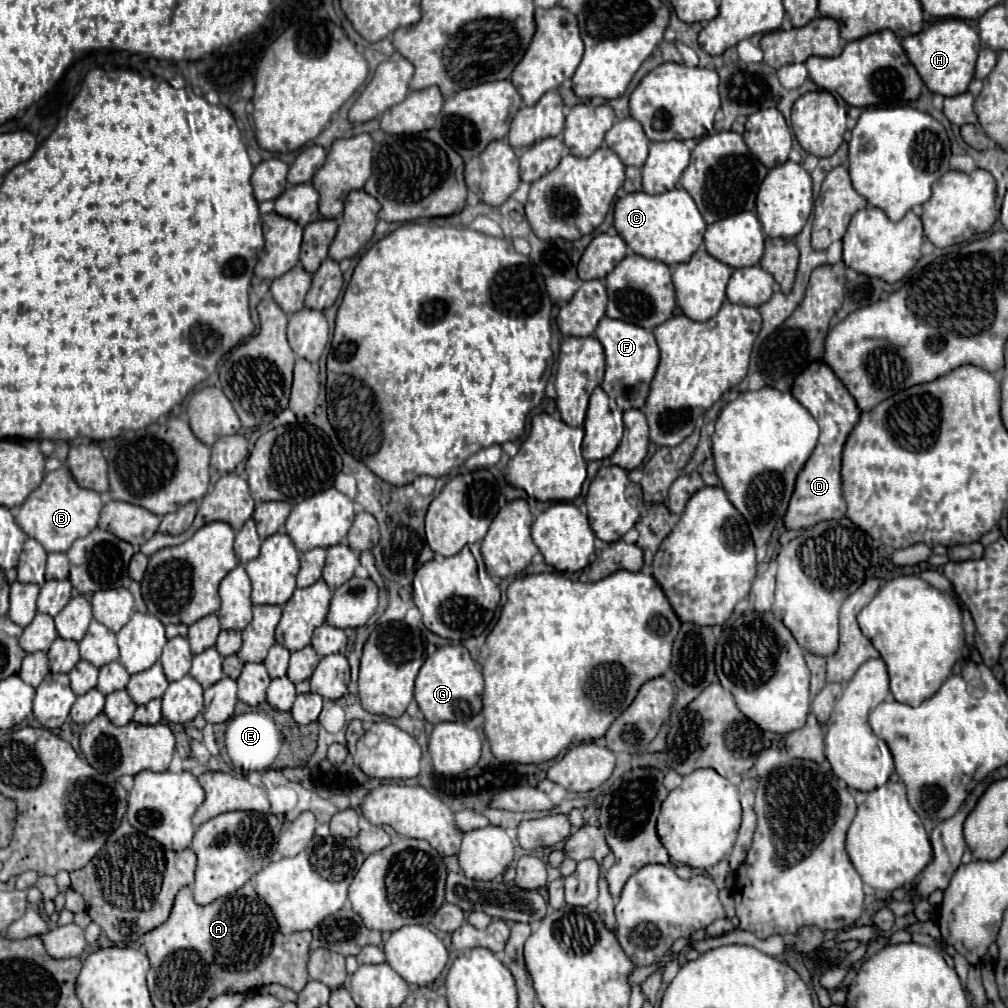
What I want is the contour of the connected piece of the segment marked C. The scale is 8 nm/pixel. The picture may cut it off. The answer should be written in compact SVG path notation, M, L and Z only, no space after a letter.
M681 178L675 190L657 196L633 192L615 202L615 230L627 242L627 254L635 252L649 260L659 260L667 266L677 266L691 260L693 252L703 244L705 228L707 224L693 198L683 190Z

